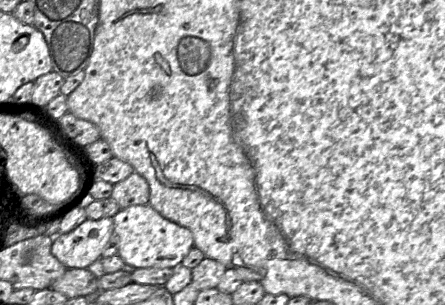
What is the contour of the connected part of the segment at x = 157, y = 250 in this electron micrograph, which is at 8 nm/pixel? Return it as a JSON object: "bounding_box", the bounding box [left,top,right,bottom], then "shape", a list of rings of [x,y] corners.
{"bounding_box":[113,204,194,268],"shape":[[[149,204],[121,208],[113,217],[118,236],[118,255],[125,264],[135,268],[173,268],[179,266],[194,247],[192,232],[159,214]]]}

